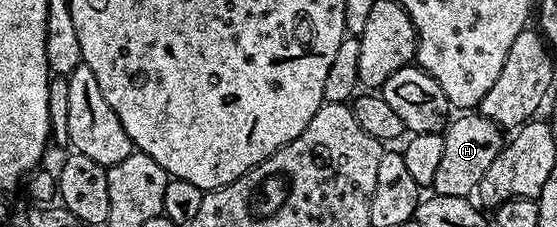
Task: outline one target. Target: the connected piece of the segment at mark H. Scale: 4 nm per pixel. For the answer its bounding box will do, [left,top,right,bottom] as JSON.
[431,113,505,197]

